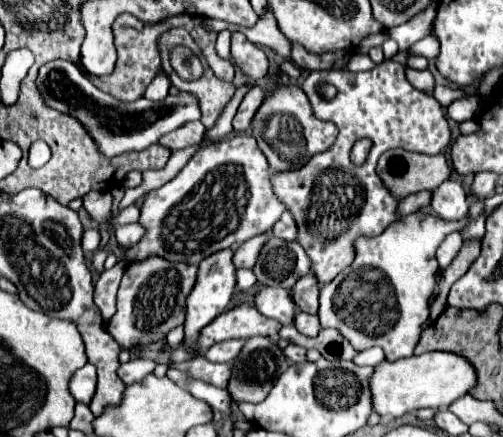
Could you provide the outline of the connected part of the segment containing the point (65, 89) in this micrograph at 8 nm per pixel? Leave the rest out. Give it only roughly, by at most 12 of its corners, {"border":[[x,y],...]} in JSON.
{"border":[[72,61],[40,67],[44,103],[98,153],[144,151],[200,119],[194,95],[120,101]]}

